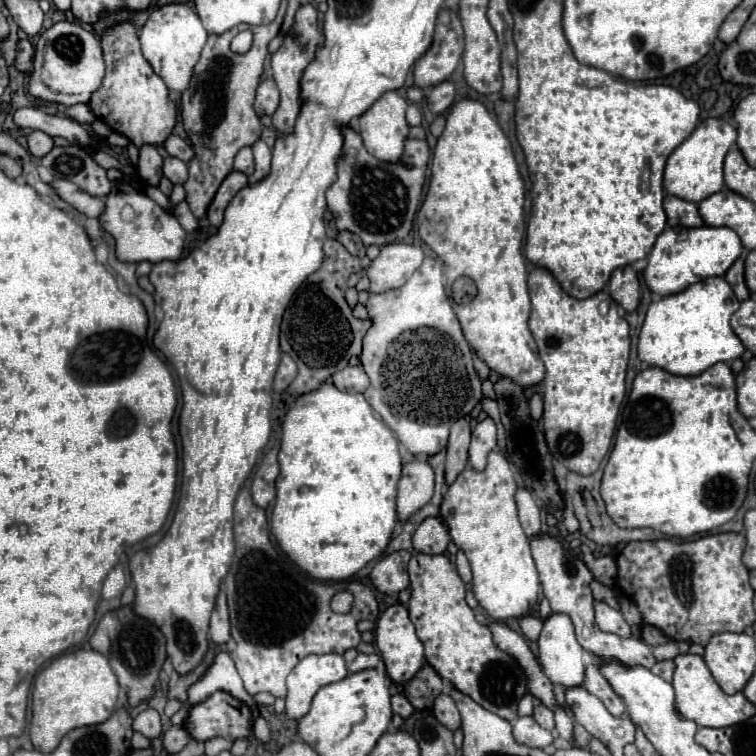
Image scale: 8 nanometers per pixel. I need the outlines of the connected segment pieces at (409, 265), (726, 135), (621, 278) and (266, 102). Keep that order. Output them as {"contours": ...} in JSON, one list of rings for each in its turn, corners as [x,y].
{"contours":[[[[400,242],[382,246],[378,258],[374,258],[366,270],[366,276],[370,278],[370,292],[388,292],[400,288],[422,264],[422,260],[424,252],[418,246]]],[[[720,118],[702,120],[696,126],[696,130],[668,156],[664,168],[666,192],[682,200],[690,200],[694,204],[702,202],[706,196],[712,196],[714,192],[720,192],[724,188],[724,178],[722,178],[724,156],[734,142],[736,142],[736,130],[728,122]]],[[[630,266],[624,268],[616,268],[610,276],[608,288],[610,296],[626,310],[626,312],[634,312],[640,304],[640,284],[638,284],[638,276]]],[[[266,78],[264,82],[260,82],[260,86],[256,90],[256,102],[254,102],[256,114],[272,116],[274,110],[278,108],[278,102],[280,102],[280,94],[278,94],[276,82],[272,78]]]]}

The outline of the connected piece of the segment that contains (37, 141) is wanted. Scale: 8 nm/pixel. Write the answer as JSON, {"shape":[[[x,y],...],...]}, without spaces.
{"shape":[[[38,130],[28,136],[28,150],[32,152],[32,156],[42,158],[42,156],[46,156],[46,152],[50,152],[52,148],[54,148],[54,138],[52,138],[52,136],[48,136],[48,134],[44,134],[44,132],[38,132]]]}

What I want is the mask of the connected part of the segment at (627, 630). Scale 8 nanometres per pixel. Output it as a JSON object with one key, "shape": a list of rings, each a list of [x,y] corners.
{"shape":[[[594,602],[594,610],[596,610],[596,624],[600,626],[600,630],[612,632],[620,638],[632,636],[632,628],[626,624],[626,620],[622,618],[622,614],[618,610],[610,608],[604,602]]]}

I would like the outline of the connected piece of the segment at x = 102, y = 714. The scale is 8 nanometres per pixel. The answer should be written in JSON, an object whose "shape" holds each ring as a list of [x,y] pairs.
{"shape":[[[76,650],[54,658],[34,680],[30,740],[38,752],[52,752],[62,736],[80,726],[106,722],[118,700],[118,682],[106,656],[96,650]]]}

